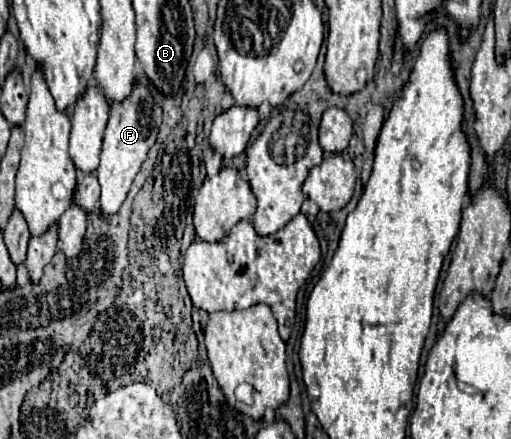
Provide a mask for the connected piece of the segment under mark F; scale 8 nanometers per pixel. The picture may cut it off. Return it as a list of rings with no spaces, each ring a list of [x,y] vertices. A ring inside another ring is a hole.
[[[136,84],[132,94],[112,106],[110,110],[110,120],[104,132],[104,146],[102,146],[102,154],[100,154],[100,166],[98,166],[98,182],[100,182],[100,214],[104,218],[114,216],[122,202],[126,200],[126,194],[136,178],[136,174],[140,172],[142,162],[146,160],[148,150],[154,146],[156,142],[156,134],[158,134],[158,126],[162,122],[162,112],[158,108],[158,104],[154,102],[154,92],[148,86]]]

